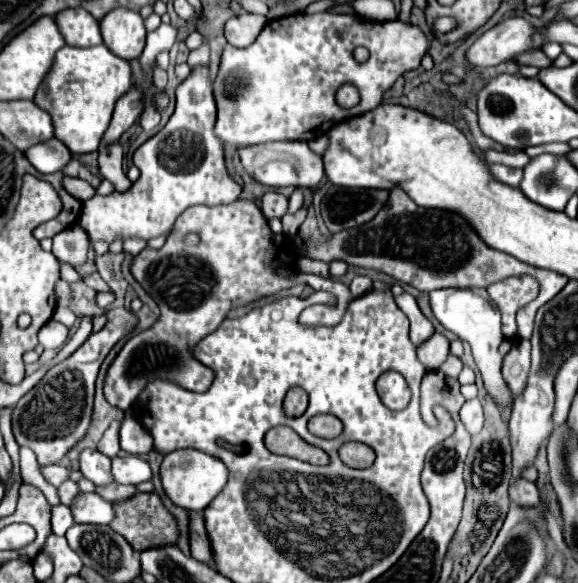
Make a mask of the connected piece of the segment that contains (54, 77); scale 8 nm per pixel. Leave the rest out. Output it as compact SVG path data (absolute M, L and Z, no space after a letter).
M64 45L54 61L52 61L52 69L46 73L34 103L44 109L50 117L52 117L52 125L54 125L54 135L74 153L74 155L82 155L82 153L92 153L98 149L100 139L104 135L104 131L110 125L112 119L112 111L114 111L114 103L132 87L132 69L128 65L128 61L112 55L106 45L96 45L96 47L68 47Z

